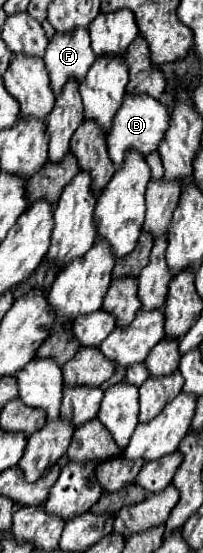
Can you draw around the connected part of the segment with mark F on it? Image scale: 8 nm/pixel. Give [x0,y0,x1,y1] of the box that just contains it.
[43,27,95,93]

